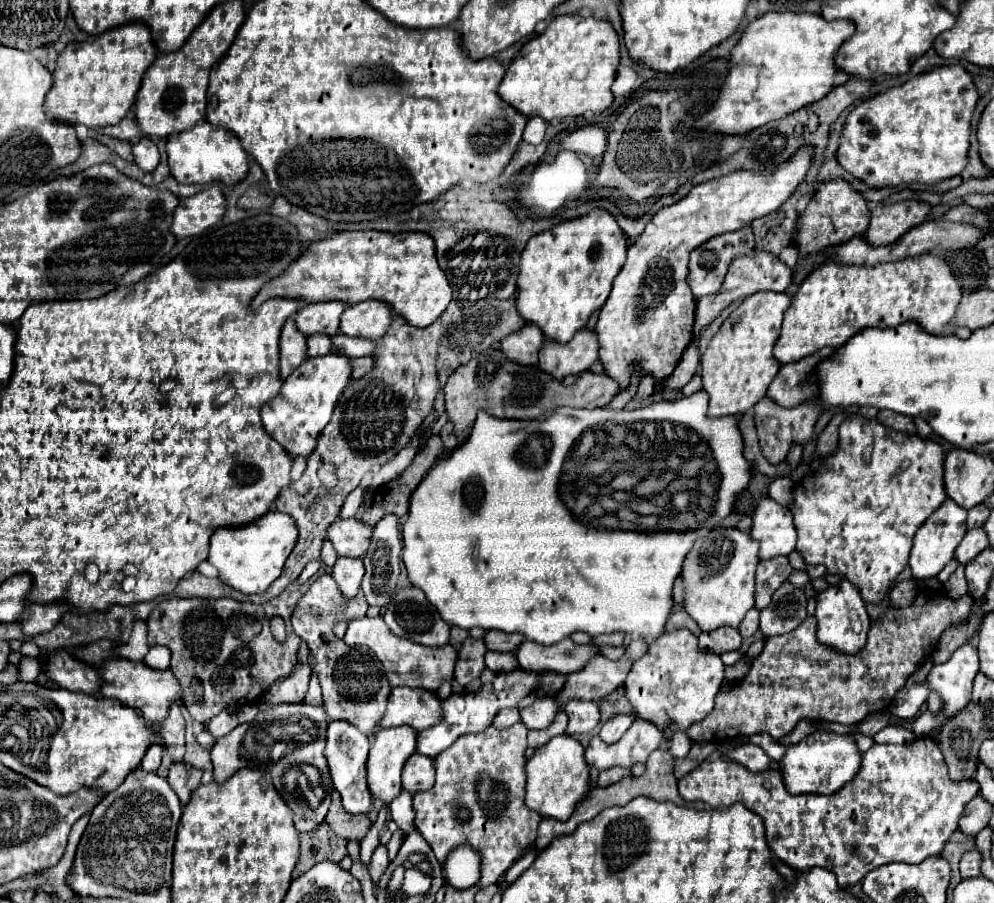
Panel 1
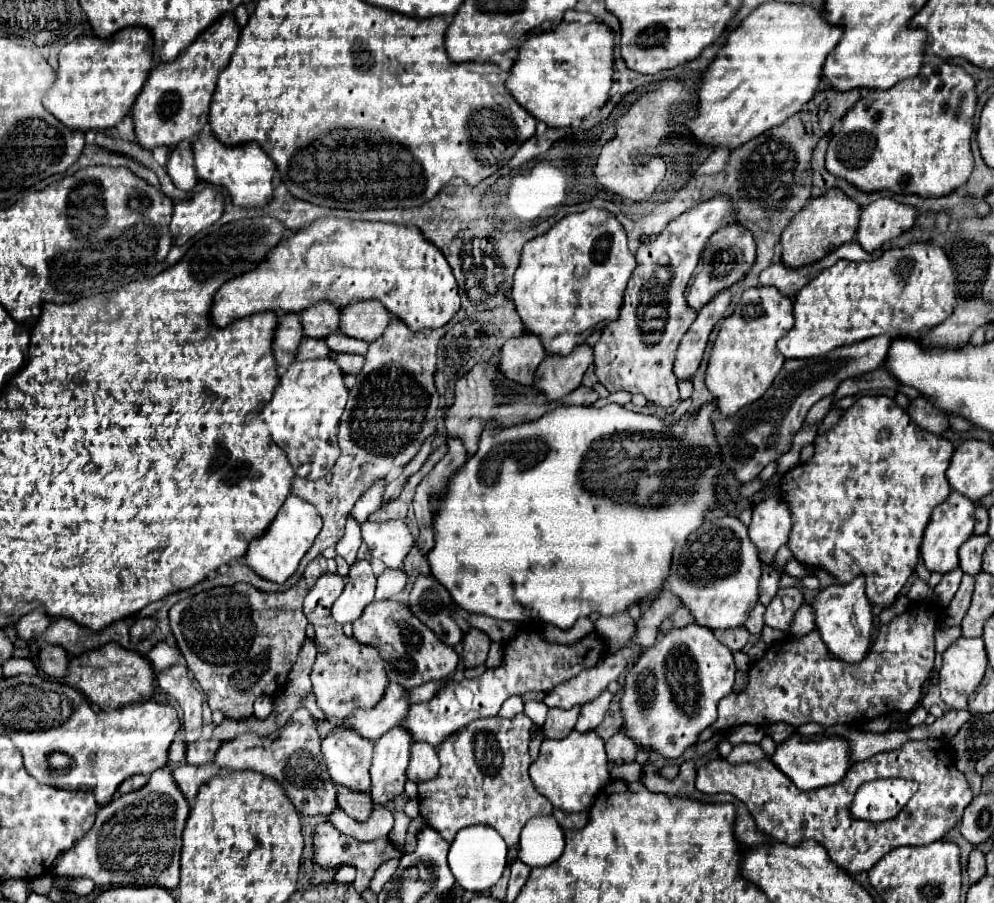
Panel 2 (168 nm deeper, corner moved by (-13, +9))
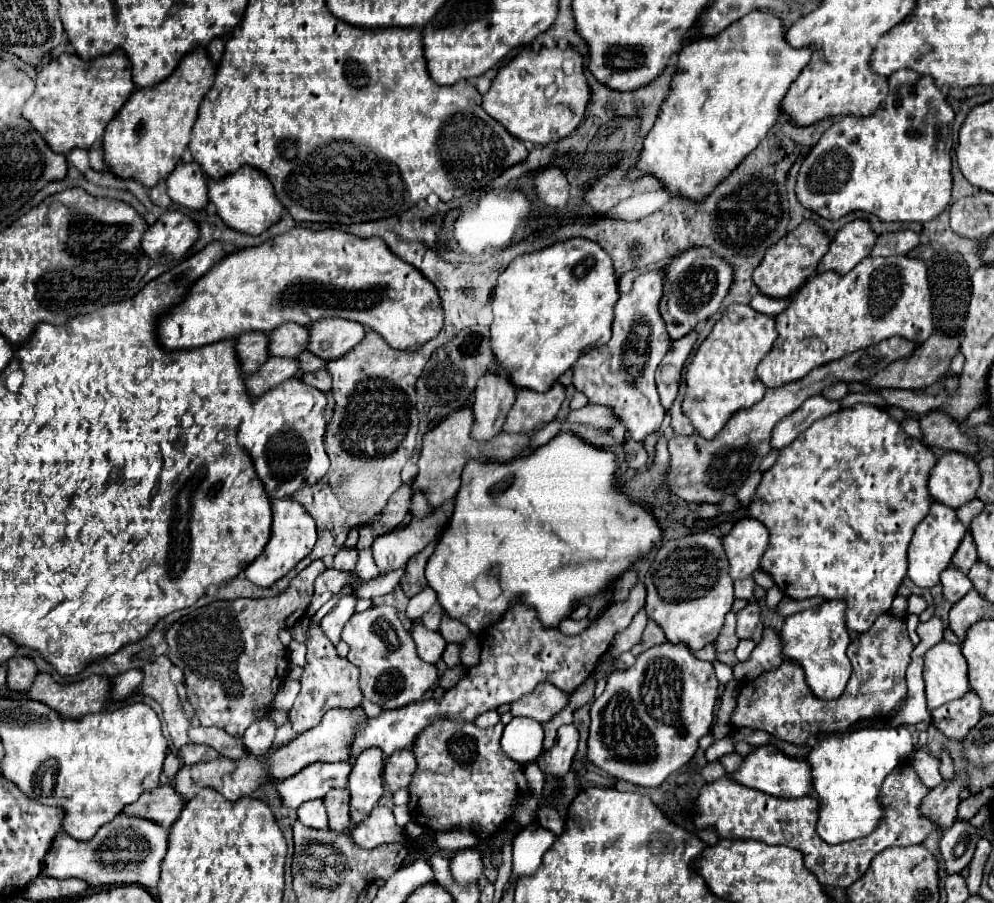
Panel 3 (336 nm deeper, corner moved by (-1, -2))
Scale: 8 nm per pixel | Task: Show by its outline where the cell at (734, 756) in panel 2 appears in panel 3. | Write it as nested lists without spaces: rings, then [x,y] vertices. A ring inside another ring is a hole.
[[[713,761],[713,763],[707,763],[703,769],[701,769],[701,777],[705,779],[705,783],[711,783],[711,781],[717,781],[719,777],[725,775],[725,769],[721,767],[719,761]]]

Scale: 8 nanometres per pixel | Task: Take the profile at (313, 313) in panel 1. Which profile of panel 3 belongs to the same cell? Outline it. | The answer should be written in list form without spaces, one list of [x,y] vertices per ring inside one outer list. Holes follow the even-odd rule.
[[[279,325],[269,335],[269,355],[273,357],[299,357],[307,349],[307,329],[301,325]]]

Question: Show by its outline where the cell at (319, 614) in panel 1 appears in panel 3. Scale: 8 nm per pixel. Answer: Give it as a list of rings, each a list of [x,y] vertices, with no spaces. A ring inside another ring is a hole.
[[[311,623],[309,625],[309,639],[307,639],[307,665],[301,677],[301,691],[289,711],[289,721],[295,733],[305,733],[319,725],[321,717],[329,709],[355,709],[361,703],[363,695],[359,689],[359,669],[351,665],[347,659],[341,659],[335,653],[335,645],[323,635],[321,627]]]

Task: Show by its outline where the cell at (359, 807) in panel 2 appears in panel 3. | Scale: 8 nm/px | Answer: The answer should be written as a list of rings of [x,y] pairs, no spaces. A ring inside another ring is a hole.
[[[331,789],[323,799],[329,817],[329,829],[347,831],[349,829],[349,793],[347,789]]]

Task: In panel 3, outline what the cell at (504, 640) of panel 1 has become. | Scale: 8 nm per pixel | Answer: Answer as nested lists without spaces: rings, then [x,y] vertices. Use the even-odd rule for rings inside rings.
[[[447,615],[441,617],[439,633],[445,637],[447,643],[463,643],[467,637],[471,637],[467,625],[463,625],[461,621],[455,621],[455,619],[447,617]]]

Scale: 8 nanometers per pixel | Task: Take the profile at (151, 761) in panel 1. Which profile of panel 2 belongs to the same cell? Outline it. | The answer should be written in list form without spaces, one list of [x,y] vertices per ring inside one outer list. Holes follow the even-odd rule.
[[[175,740],[169,748],[169,762],[179,764],[179,762],[183,762],[183,758],[185,758],[185,744],[181,740]]]

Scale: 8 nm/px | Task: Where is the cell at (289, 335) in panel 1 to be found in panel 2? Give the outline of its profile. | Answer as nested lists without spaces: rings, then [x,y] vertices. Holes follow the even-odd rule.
[[[285,314],[275,330],[275,360],[279,370],[285,370],[295,362],[299,342],[303,340],[303,326],[299,314]]]

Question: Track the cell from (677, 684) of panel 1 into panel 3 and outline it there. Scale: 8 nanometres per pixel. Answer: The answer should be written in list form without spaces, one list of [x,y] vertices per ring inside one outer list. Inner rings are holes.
[[[663,643],[641,653],[635,663],[621,673],[611,673],[605,691],[591,703],[591,723],[587,739],[587,761],[615,779],[625,779],[641,787],[659,787],[671,773],[685,767],[697,751],[697,743],[711,731],[717,705],[719,681],[713,665],[699,661],[685,645]]]

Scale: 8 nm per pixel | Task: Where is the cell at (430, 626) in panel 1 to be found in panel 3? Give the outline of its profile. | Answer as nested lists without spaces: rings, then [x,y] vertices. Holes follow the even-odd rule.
[[[413,621],[411,637],[413,637],[415,645],[417,645],[419,657],[421,657],[425,663],[435,665],[435,663],[441,659],[441,655],[443,655],[443,651],[445,651],[445,645],[447,645],[447,641],[441,637],[441,633],[429,631],[429,629],[425,629],[419,621]]]

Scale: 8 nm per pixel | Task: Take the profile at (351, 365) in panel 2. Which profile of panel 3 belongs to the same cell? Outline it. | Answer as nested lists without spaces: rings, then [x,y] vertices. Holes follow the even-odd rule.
[[[323,369],[317,371],[317,373],[303,373],[299,379],[303,383],[307,383],[307,385],[319,389],[319,391],[323,391],[323,393],[327,393],[331,389],[331,375],[327,371],[323,371]]]

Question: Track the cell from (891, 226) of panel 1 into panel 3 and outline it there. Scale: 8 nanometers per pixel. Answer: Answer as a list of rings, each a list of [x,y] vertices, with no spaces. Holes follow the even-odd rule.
[[[855,219],[847,223],[843,229],[837,231],[835,239],[829,245],[829,251],[823,255],[823,261],[819,261],[817,273],[849,273],[863,257],[871,253],[875,239],[877,235],[871,231],[867,221]]]

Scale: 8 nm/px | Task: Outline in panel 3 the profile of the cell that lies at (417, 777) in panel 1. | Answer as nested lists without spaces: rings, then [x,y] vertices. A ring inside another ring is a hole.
[[[401,749],[401,751],[391,753],[391,757],[387,757],[385,769],[383,769],[385,785],[391,791],[407,789],[411,779],[413,779],[415,769],[417,769],[417,763],[415,763],[415,757],[413,757],[411,749]]]

